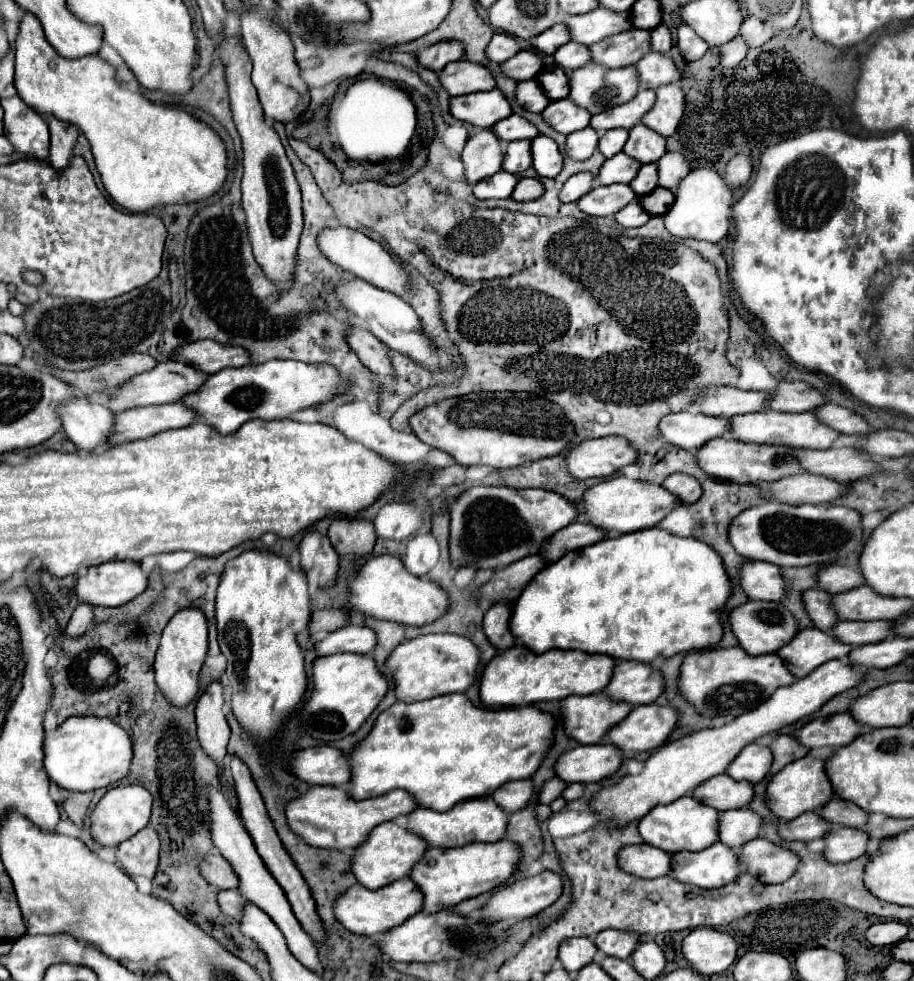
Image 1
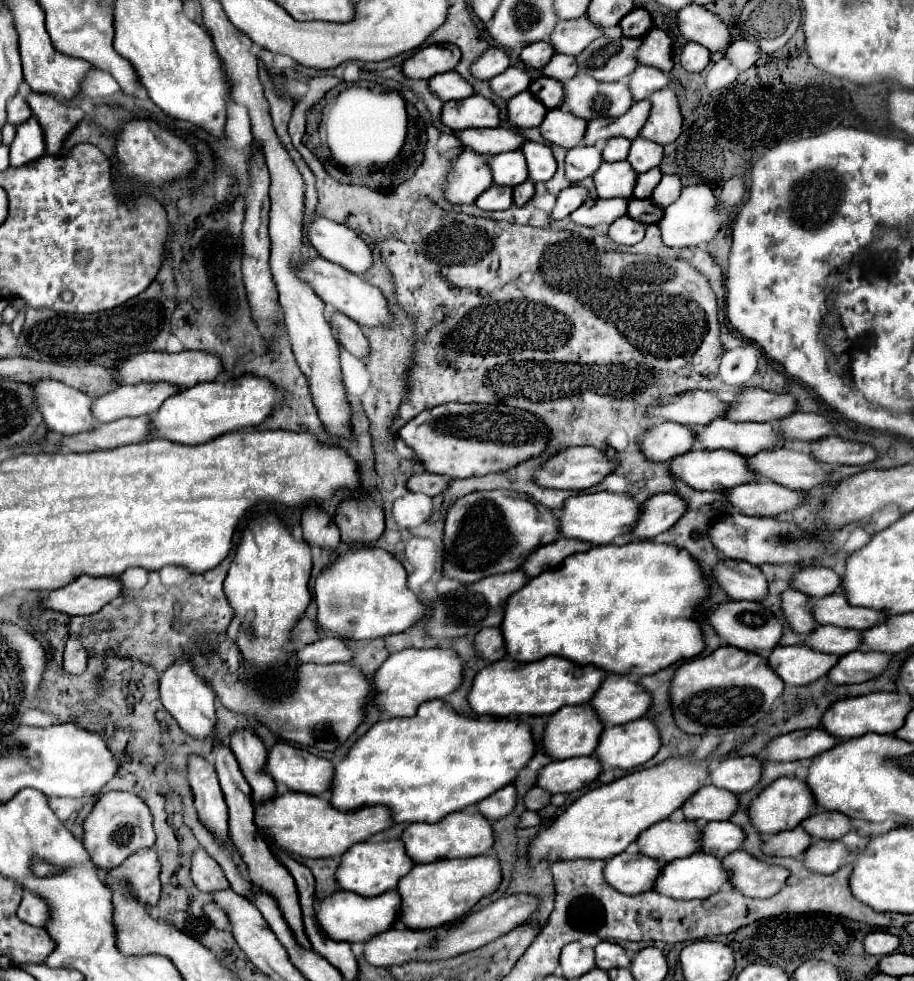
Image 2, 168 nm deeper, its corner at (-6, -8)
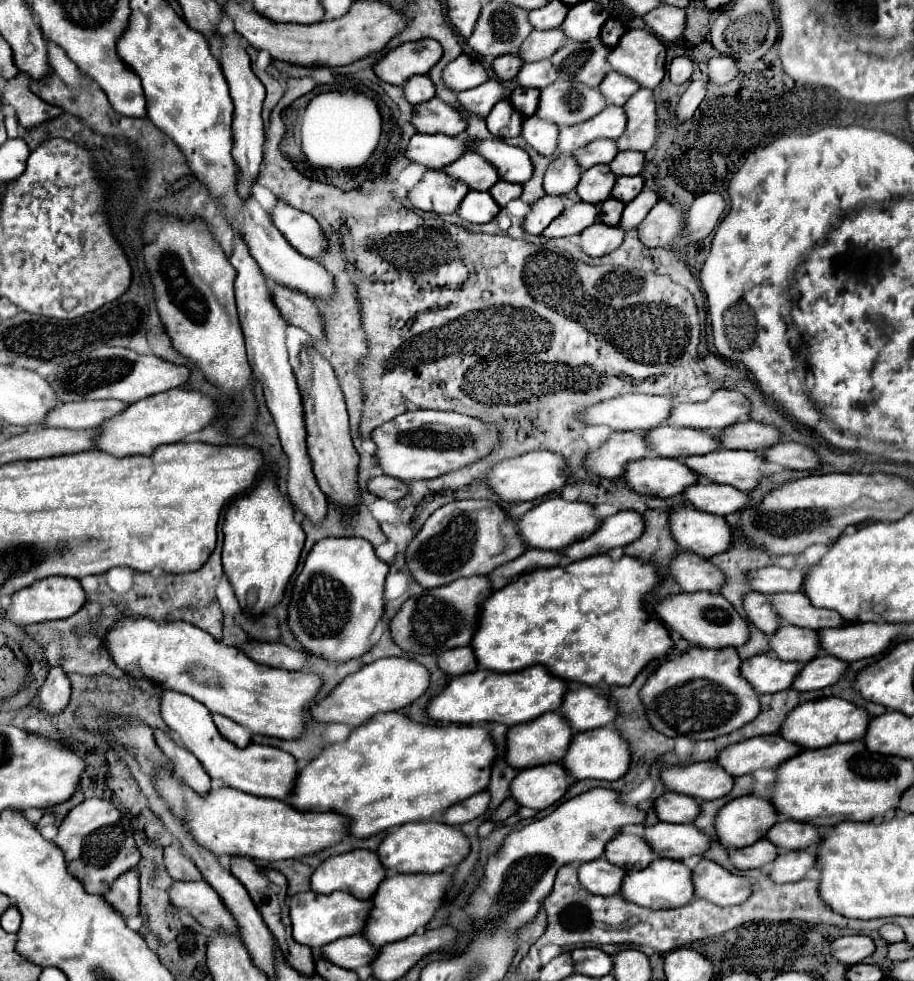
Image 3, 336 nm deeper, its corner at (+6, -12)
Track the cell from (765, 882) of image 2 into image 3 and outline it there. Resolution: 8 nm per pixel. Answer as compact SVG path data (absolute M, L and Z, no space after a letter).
M707 858L693 868L693 884L697 896L719 906L743 904L753 894L753 882L749 878L731 874Z

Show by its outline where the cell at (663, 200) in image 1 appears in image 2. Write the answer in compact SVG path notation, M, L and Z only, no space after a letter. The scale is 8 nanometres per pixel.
M629 198L627 202L627 216L643 222L643 224L653 224L655 220L661 218L661 208L657 208L651 200L639 200L639 198Z

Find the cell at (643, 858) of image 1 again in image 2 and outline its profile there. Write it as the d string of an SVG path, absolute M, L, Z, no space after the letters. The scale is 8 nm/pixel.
M625 852L605 862L605 880L621 894L641 894L653 890L653 880L659 872L661 866L645 856L635 856L625 862Z

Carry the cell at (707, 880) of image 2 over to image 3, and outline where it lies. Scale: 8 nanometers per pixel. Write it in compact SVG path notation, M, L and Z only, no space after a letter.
M657 858L657 860L653 860L653 864L649 864L643 870L627 872L627 876L623 880L623 896L625 896L625 900L635 902L639 906L647 906L647 908L685 906L695 898L693 896L693 878L691 878L691 874L693 872L679 860Z

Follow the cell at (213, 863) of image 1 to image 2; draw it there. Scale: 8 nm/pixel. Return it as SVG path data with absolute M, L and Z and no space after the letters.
M197 848L191 856L191 878L201 892L229 888L229 882L221 876L221 866L203 848Z

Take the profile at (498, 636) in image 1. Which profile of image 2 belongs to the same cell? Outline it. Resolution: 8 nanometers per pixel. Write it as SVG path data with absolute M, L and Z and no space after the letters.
M483 628L475 636L475 650L477 650L477 656L483 658L485 662L497 662L497 660L505 658L507 652L505 652L501 630L499 628Z

